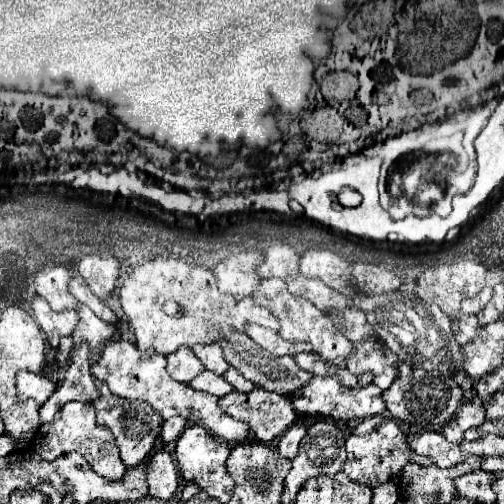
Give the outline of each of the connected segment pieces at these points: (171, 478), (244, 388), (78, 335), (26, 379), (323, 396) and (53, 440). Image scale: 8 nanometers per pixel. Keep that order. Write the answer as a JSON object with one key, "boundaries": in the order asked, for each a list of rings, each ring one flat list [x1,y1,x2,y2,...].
{"boundaries":[[[155,452,147,458,147,484,149,496,169,502,177,492,177,470,169,452]],[[227,368,227,372,223,374,223,378,235,388,235,390,239,390,239,392,251,392,251,388,253,388,253,382,249,382,249,380,245,380,235,368]],[[79,308,79,324,73,332,75,346,79,346,81,342,89,342,89,346,97,350,113,336,113,332,115,332,113,324,103,322,89,308]],[[21,370,17,374,17,396,19,396,19,400,33,398,41,406,53,392,55,392,55,386,45,376,35,374,31,370]],[[313,376,303,388,297,388,295,392,289,394,291,404,295,408,295,412,299,410,299,414,317,414,317,416,331,416,335,420,345,420,345,418,367,418,367,416,379,416,385,412,385,402,381,404,381,400,369,400,369,396,381,396,381,390,369,384,365,388,347,388,343,384,339,384,339,380,335,378,321,378,321,376]],[[83,402,63,404,61,410,57,410,57,414,53,416,53,420,39,428,33,440,33,448,43,460,55,460,65,452,79,452,99,476,109,480,121,480,125,474,125,464,119,458,119,448,115,444,115,438,111,436,109,428,95,424,95,410,91,404]]]}

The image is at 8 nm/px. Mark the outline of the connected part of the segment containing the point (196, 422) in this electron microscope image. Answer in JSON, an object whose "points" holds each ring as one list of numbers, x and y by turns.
{"points":[[111,340,103,348,99,360,91,366,91,372,97,380,103,380,109,384,109,390,121,398,127,400,143,400,149,402,163,420,169,420,171,416,183,416,189,426,203,426,209,430,215,438,223,442,241,442,249,434,249,426,231,418,227,412,223,412,217,404,217,396,193,390,187,384,181,384,169,376,165,370,165,358,151,350,151,352,141,352,135,342,129,340]]}

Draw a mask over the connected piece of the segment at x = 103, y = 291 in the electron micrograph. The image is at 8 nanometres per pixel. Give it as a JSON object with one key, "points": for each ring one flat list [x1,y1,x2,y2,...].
{"points":[[87,254,77,264,79,274,85,278,89,288,101,300,109,298,117,278,119,278,119,262,111,254]]}

